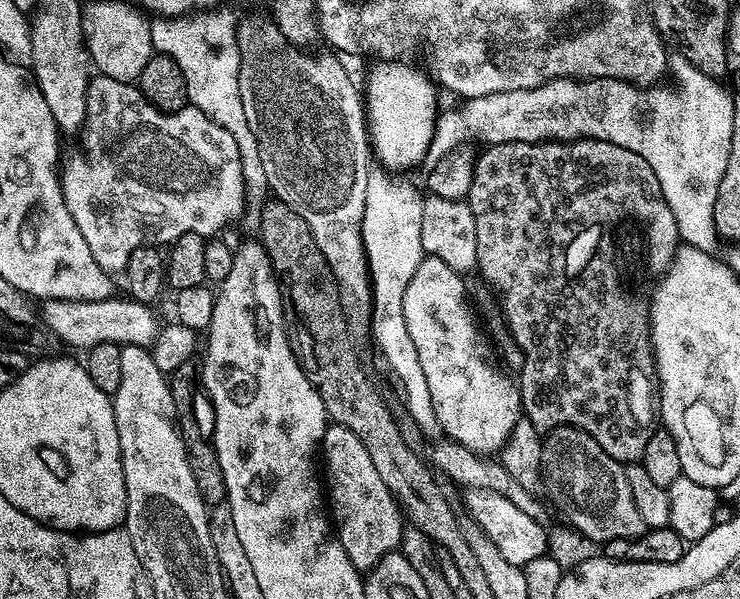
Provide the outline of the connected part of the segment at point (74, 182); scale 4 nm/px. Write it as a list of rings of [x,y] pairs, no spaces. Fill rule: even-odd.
[[[96,74],[88,82],[83,136],[84,152],[72,152],[69,156],[67,153],[59,165],[60,185],[66,208],[70,210],[70,218],[74,218],[74,226],[78,226],[82,238],[86,238],[86,246],[90,246],[90,254],[94,254],[94,262],[98,262],[98,266],[102,266],[102,270],[106,274],[123,273],[126,262],[130,262],[130,254],[134,254],[134,250],[139,248],[148,245],[168,246],[182,234],[191,232],[205,238],[215,237],[231,220],[238,219],[244,212],[246,185],[242,174],[242,158],[238,154],[238,142],[234,142],[230,130],[222,130],[222,126],[218,126],[209,116],[202,114],[202,110],[189,106],[180,108],[177,112],[164,112],[160,108],[155,108],[140,93],[139,87],[135,83],[118,82],[114,78]]]

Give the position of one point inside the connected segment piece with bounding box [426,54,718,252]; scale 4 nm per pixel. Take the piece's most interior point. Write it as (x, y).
(670, 129)

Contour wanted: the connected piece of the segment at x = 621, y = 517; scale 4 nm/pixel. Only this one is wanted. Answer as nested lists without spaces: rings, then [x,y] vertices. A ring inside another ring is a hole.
[[[553,428],[545,437],[541,468],[543,491],[569,520],[565,521],[586,538],[603,542],[618,538],[635,540],[644,535],[646,529],[642,518],[638,518],[624,469],[621,461],[610,458],[600,443],[580,428]]]

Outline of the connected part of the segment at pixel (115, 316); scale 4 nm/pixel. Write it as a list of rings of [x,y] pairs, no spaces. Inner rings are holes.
[[[131,298],[110,300],[46,300],[42,304],[45,324],[55,334],[57,341],[72,348],[87,350],[99,344],[137,344],[151,349],[160,333],[162,320],[152,313],[151,307]]]

